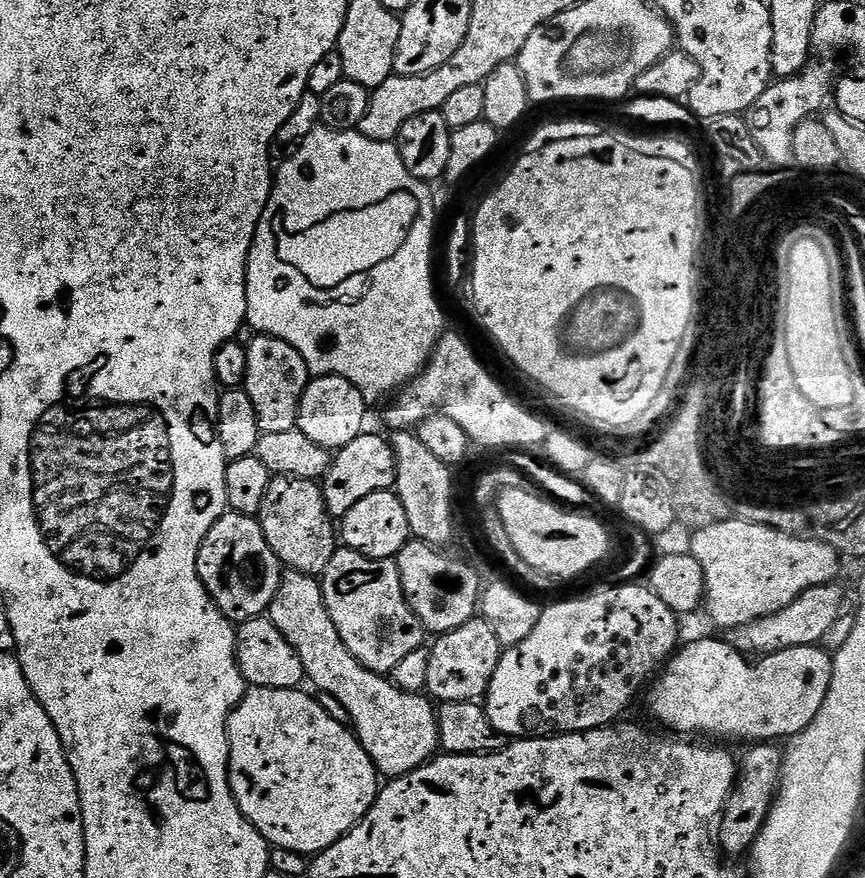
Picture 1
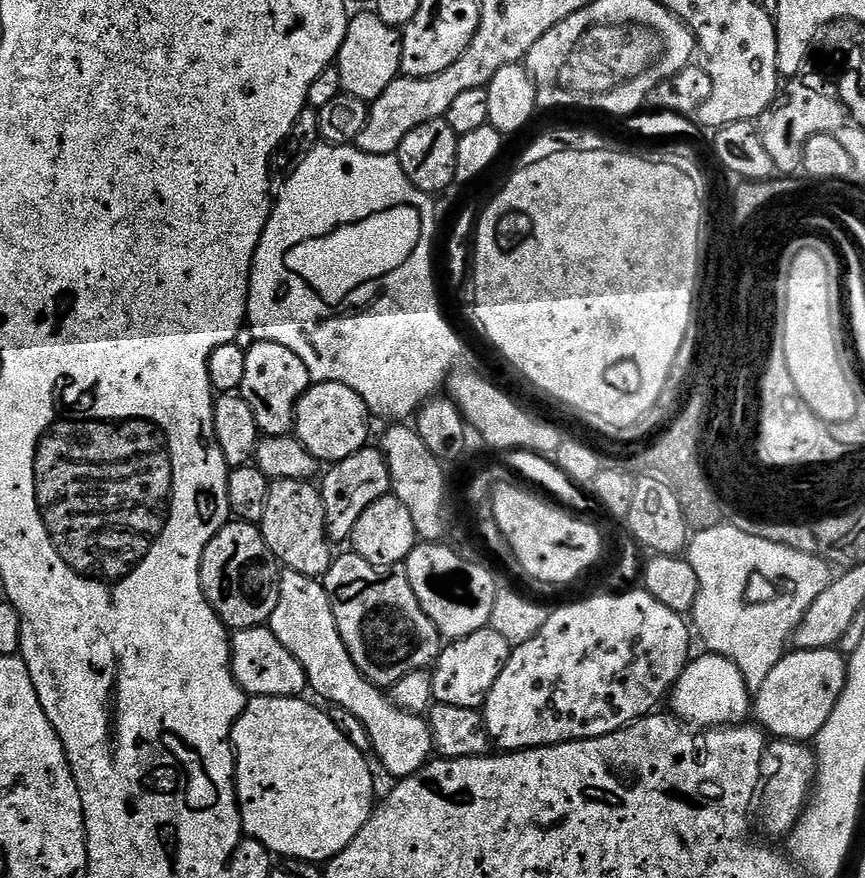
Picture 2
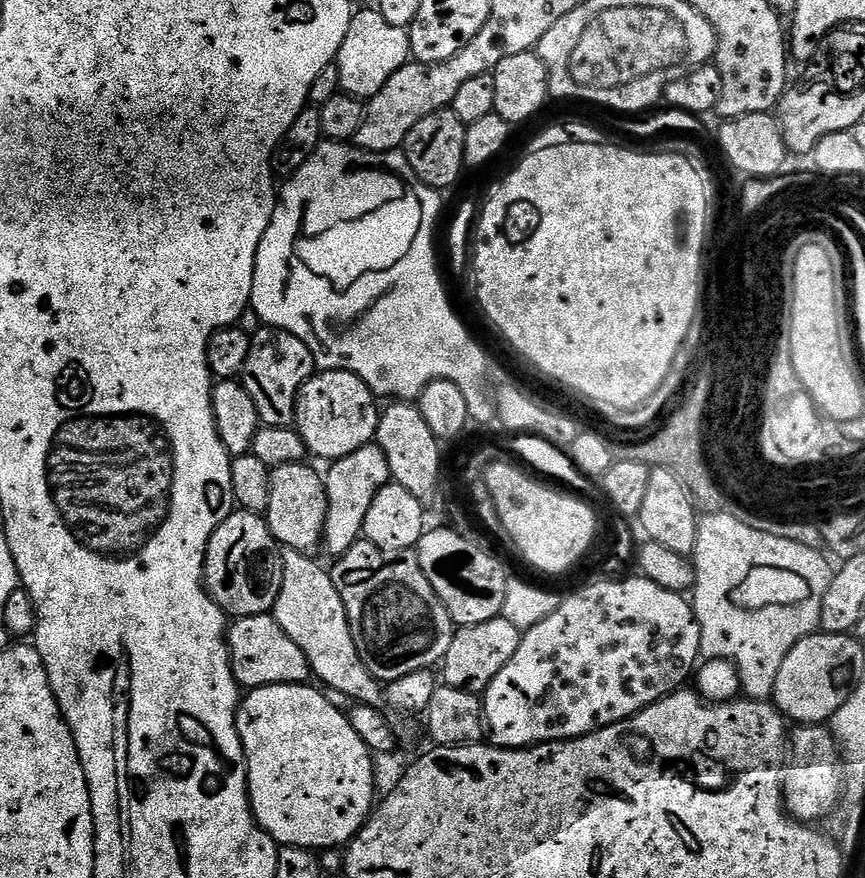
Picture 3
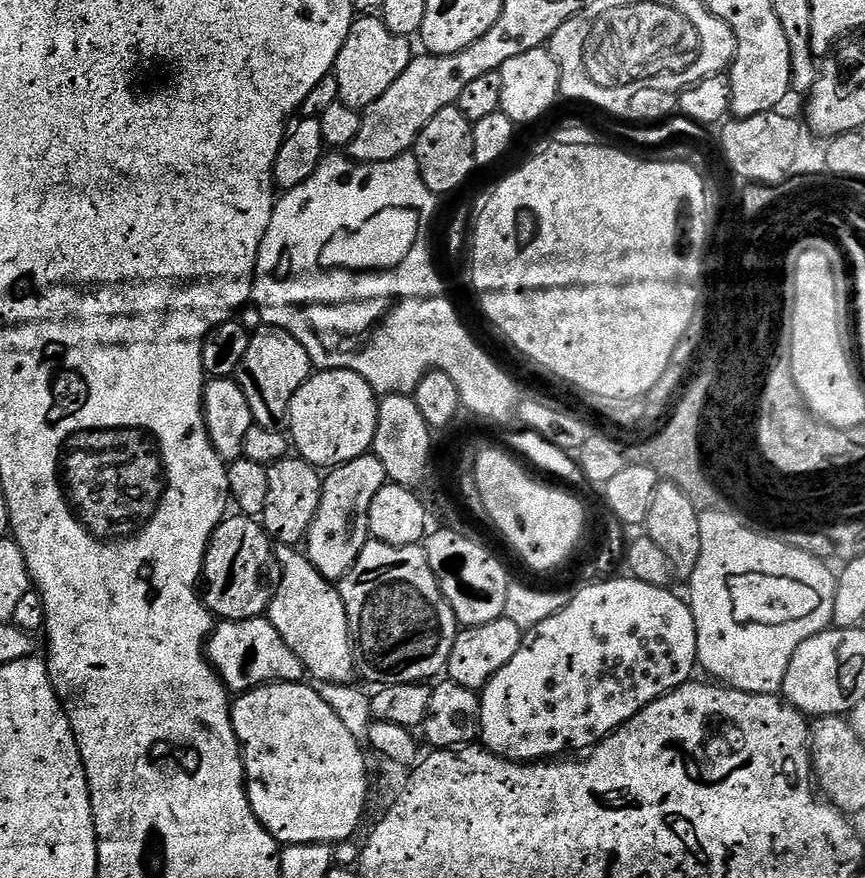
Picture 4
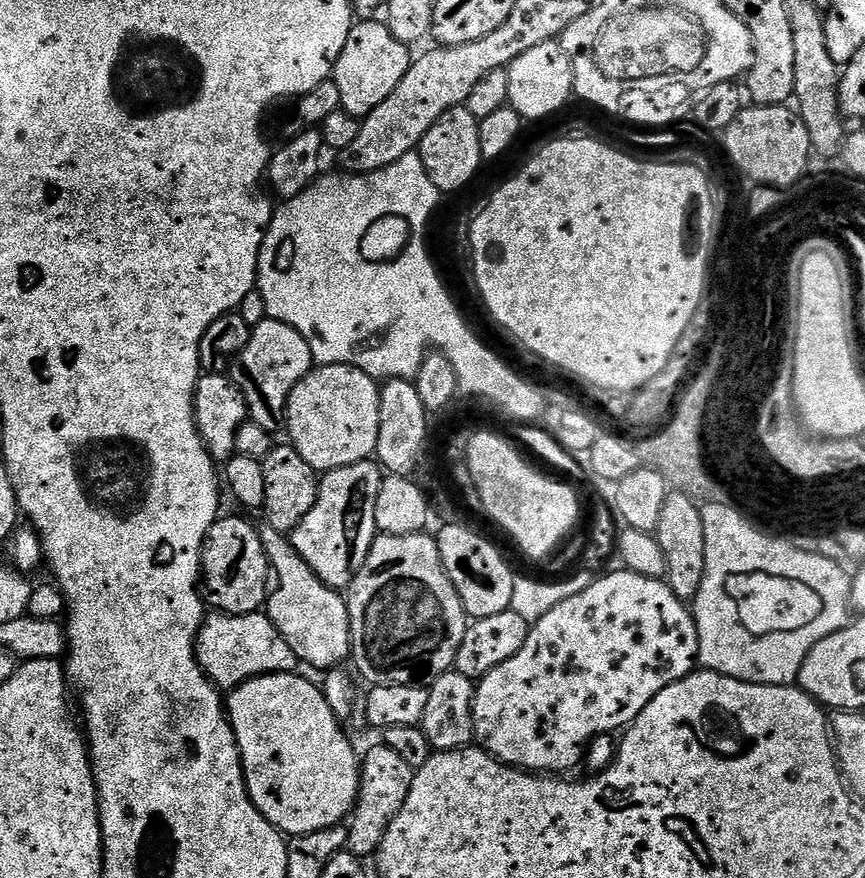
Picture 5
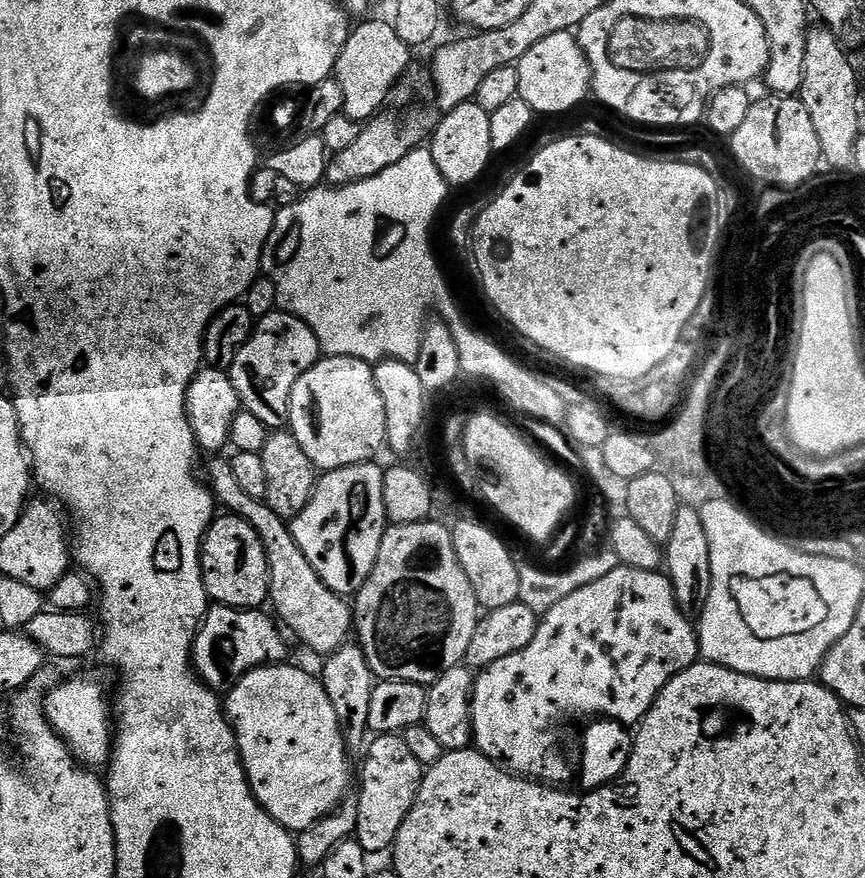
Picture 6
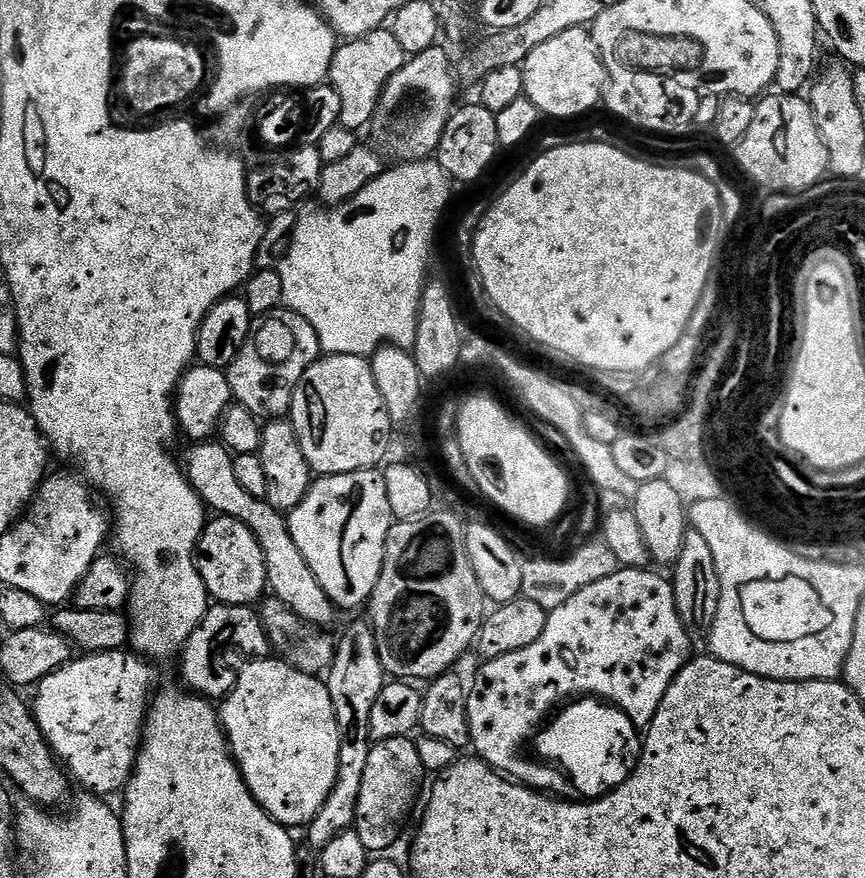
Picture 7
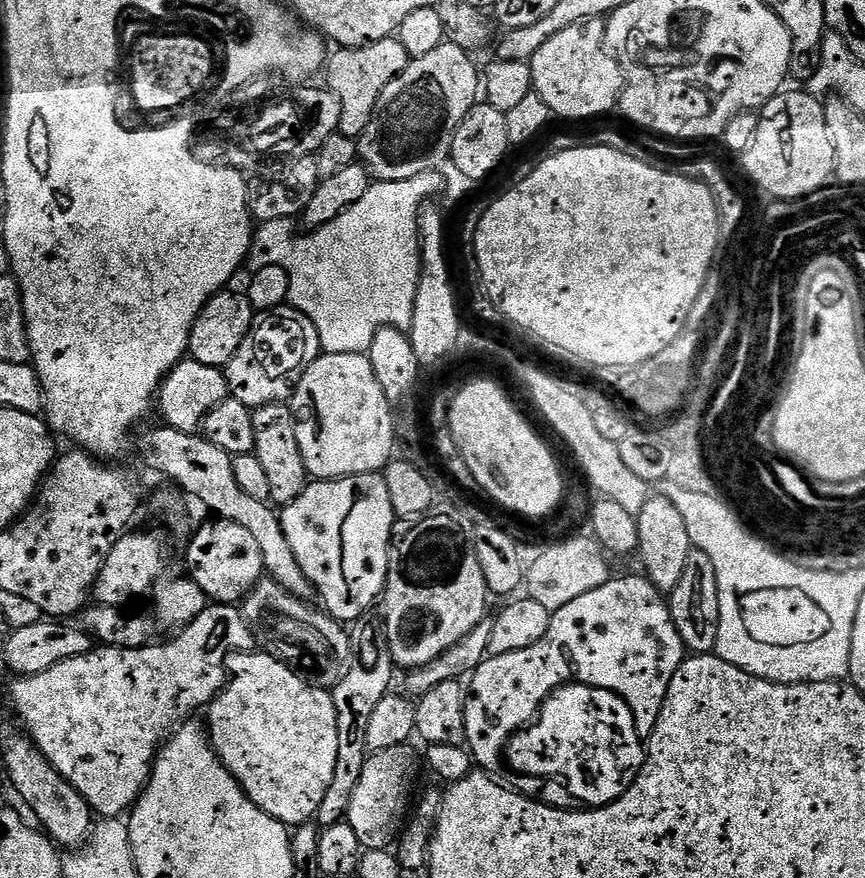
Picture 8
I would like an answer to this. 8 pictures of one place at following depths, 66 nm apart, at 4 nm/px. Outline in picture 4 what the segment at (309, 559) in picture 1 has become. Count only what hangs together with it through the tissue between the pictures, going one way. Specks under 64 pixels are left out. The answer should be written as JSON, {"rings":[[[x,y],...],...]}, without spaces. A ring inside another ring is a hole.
{"rings":[[[285,458],[277,464],[267,465],[270,491],[266,494],[266,510],[262,527],[280,546],[296,546],[307,537],[310,526],[318,514],[322,476],[315,464],[303,458]]]}

